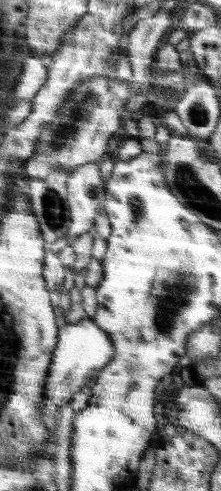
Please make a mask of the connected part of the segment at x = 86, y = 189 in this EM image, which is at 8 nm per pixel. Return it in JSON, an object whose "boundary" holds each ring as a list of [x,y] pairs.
{"boundary":[[[90,162],[76,168],[70,175],[69,192],[73,223],[67,235],[69,244],[74,246],[78,236],[94,231],[96,217],[109,198],[100,163]]]}

